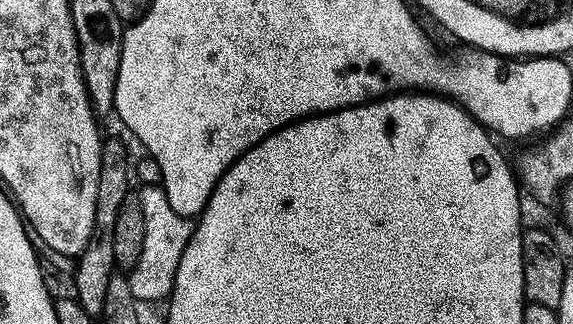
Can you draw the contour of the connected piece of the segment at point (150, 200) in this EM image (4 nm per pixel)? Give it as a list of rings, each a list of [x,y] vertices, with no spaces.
[[[159,184],[146,186],[144,190],[139,190],[138,196],[146,219],[146,239],[142,239],[142,255],[138,255],[138,263],[127,274],[127,279],[137,302],[163,302],[172,295],[178,263],[182,263],[182,251],[186,251],[186,243],[190,243],[192,238],[194,221],[191,217],[178,215],[178,211],[170,207],[170,199],[166,199]]]

